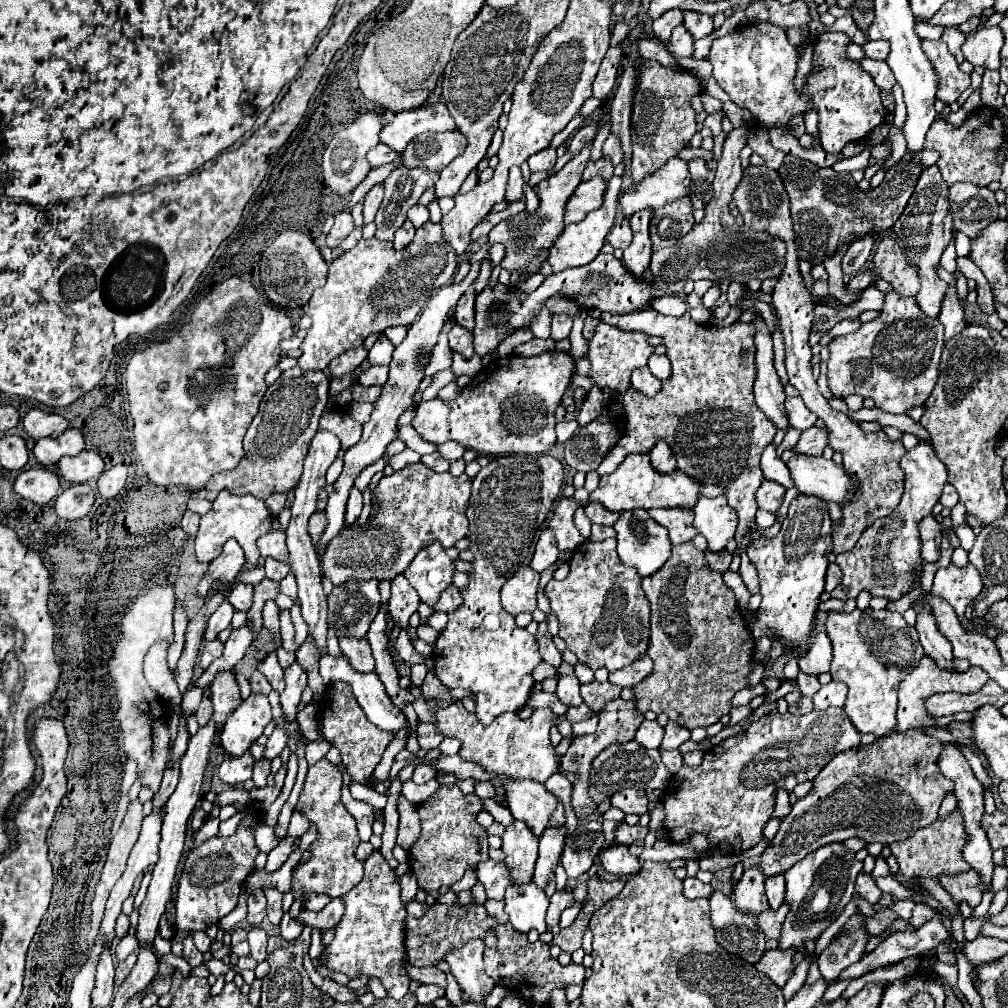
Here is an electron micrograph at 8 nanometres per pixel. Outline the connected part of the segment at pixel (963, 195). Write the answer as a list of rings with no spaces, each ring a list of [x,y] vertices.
[[[957,182],[951,186],[953,228],[969,238],[977,238],[987,224],[999,218],[999,202],[989,188]]]

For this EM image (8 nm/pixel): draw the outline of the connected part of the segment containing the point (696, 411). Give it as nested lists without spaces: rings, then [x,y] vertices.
[[[645,308],[627,314],[601,312],[601,320],[627,332],[659,336],[667,348],[673,372],[663,382],[659,394],[653,398],[647,398],[633,388],[623,394],[627,420],[625,434],[605,456],[603,464],[599,464],[597,474],[611,474],[627,454],[645,454],[653,448],[655,440],[665,440],[675,452],[677,468],[681,472],[695,476],[703,484],[719,484],[729,488],[725,496],[729,498],[731,508],[735,508],[739,514],[739,526],[735,534],[739,548],[735,554],[741,554],[749,542],[747,528],[755,522],[755,492],[763,482],[759,460],[777,432],[777,428],[759,410],[753,396],[753,384],[757,376],[753,342],[755,326],[735,322],[731,326],[717,328],[711,322],[697,324],[689,312],[673,318]]]

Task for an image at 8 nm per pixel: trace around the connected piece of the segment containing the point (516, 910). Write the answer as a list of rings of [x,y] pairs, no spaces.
[[[535,882],[529,884],[517,884],[517,886],[509,886],[505,892],[505,912],[509,914],[509,922],[519,930],[519,932],[529,932],[529,930],[537,930],[537,932],[545,932],[545,912],[549,908],[549,898],[545,896],[543,890],[537,888]]]

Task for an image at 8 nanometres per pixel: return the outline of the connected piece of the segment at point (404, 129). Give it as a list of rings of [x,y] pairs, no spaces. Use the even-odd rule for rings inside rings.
[[[437,102],[395,114],[395,118],[381,130],[379,138],[393,150],[403,152],[405,146],[421,132],[447,132],[447,130],[455,130],[455,122],[449,116],[447,106],[443,102]]]

